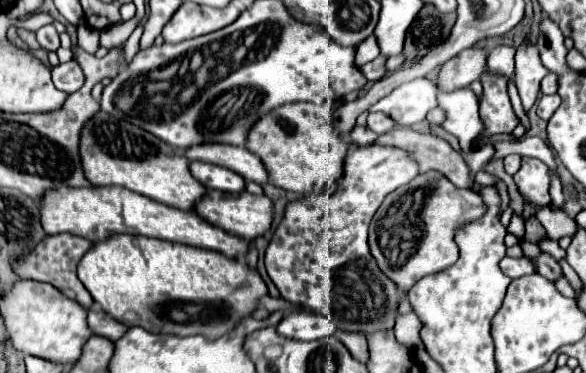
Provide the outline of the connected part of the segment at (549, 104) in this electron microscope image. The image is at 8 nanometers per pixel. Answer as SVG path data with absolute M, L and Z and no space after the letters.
M558 94L542 96L540 102L538 102L538 116L540 116L542 120L548 120L548 118L556 112L558 106L560 106L560 96L558 96Z

